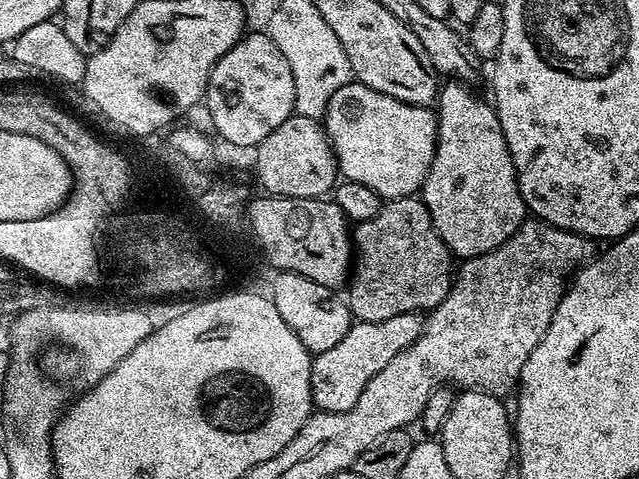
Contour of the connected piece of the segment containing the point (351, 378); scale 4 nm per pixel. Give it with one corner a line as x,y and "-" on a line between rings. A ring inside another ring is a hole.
417,312
402,313
398,317
390,317
386,321
370,321
362,323
353,322
351,329
338,341
338,345
326,349
326,353
315,356
310,369
310,393
312,394
312,406
317,412
326,413
346,413
346,409
354,409
354,404
358,402
358,397
362,397
362,389
370,385
370,377
375,377
381,369
386,369
402,349
414,345
418,337
424,331
424,319

